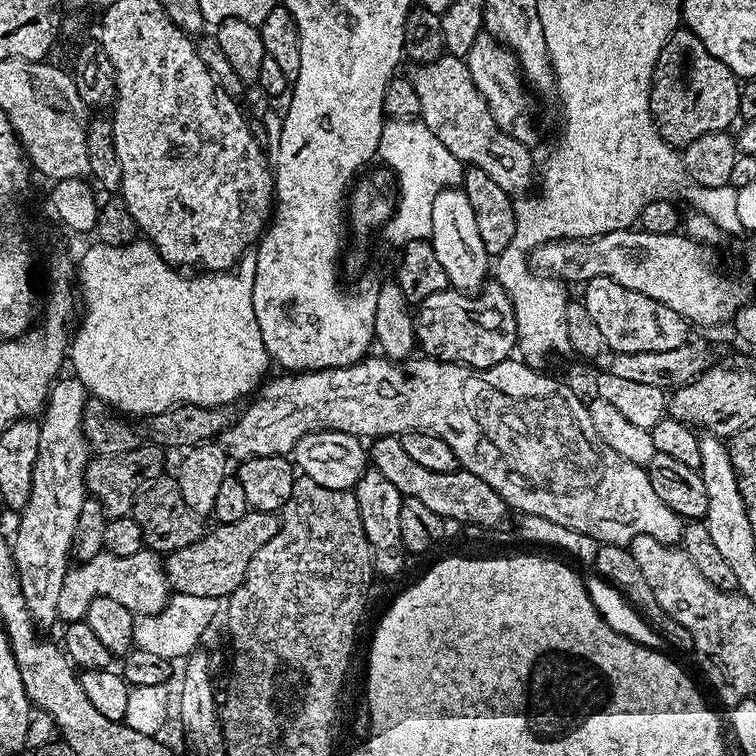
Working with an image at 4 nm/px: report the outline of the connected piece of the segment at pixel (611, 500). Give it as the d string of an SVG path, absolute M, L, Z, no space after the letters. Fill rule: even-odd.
M369 354L357 364L351 364L345 368L324 368L320 372L301 372L299 374L280 374L277 380L269 379L267 383L259 389L260 397L249 406L248 409L241 411L236 420L231 424L222 437L222 443L228 449L228 455L233 461L239 462L249 460L255 456L288 456L293 451L295 444L304 435L318 431L344 431L346 434L354 435L359 438L375 438L377 436L401 436L404 432L433 432L438 438L442 438L456 455L456 461L459 467L465 472L474 474L486 482L486 486L494 486L498 494L508 503L509 509L526 516L537 516L546 518L550 522L558 522L558 526L566 526L578 534L586 534L594 538L600 544L623 544L631 545L632 539L636 536L649 536L658 538L658 542L663 544L675 545L684 535L685 521L658 494L654 494L654 486L650 486L650 478L647 471L641 465L634 462L626 462L594 430L594 422L590 422L588 413L588 404L580 401L572 393L572 388L568 384L563 384L560 380L555 380L552 376L547 376L544 372L536 372L533 365L520 358L509 358L498 362L498 366L490 366L473 370L467 366L459 364L447 364L445 360L433 360L431 358L409 358L407 360L386 360L379 354Z

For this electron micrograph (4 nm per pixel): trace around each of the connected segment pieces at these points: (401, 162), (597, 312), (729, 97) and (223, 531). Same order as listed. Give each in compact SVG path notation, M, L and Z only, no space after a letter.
M419 118L411 120L389 119L382 130L379 159L396 174L398 199L392 219L384 226L383 239L395 246L412 240L428 240L432 235L432 207L441 188L459 185L464 179L465 165L461 164Z
M594 277L583 285L582 303L590 310L590 318L602 330L609 349L612 352L638 354L639 352L661 352L674 350L678 346L689 343L690 325L684 317L679 316L670 306L658 302L654 298L646 298L646 294L638 294L638 290L626 290L626 286L618 286L610 278Z
M687 30L673 32L666 46L658 54L658 62L652 70L652 89L650 90L650 110L652 111L652 123L655 124L658 134L670 145L685 146L704 134L714 134L731 129L732 123L737 123L740 114L740 90L741 81L729 68L702 42L696 35Z
M249 511L246 518L238 518L238 522L216 524L205 531L190 546L182 546L182 550L167 553L164 560L164 572L168 575L168 586L173 593L194 598L210 598L220 600L232 595L246 578L246 570L250 570L250 562L254 562L254 554L274 538L280 529L280 516L274 512Z

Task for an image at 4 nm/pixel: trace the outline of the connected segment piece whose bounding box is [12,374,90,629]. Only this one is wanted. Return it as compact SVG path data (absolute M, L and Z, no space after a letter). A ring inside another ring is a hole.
M75 375L66 376L52 385L42 413L30 498L19 513L20 525L12 544L22 598L26 598L26 606L41 629L58 620L58 594L62 594L62 582L70 567L72 539L86 497L84 472L90 459L84 437L84 404L90 399L90 393Z

